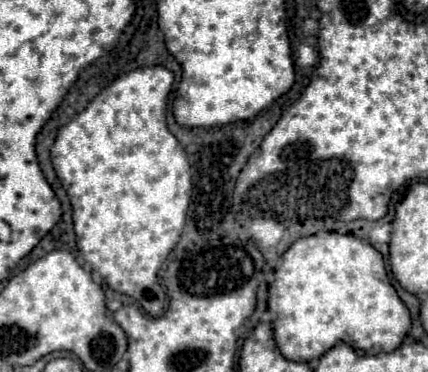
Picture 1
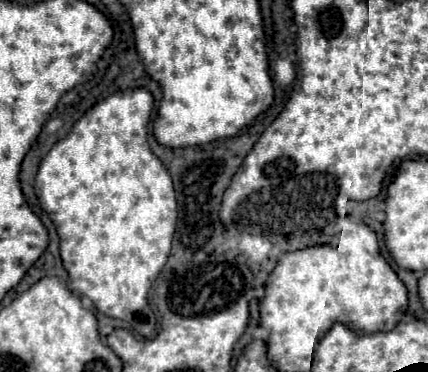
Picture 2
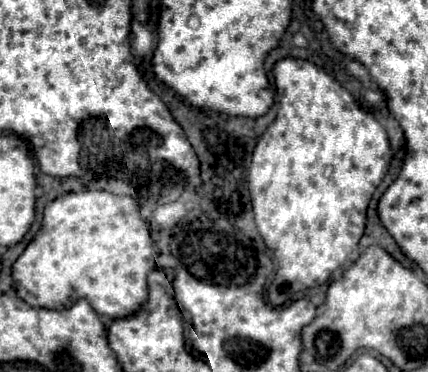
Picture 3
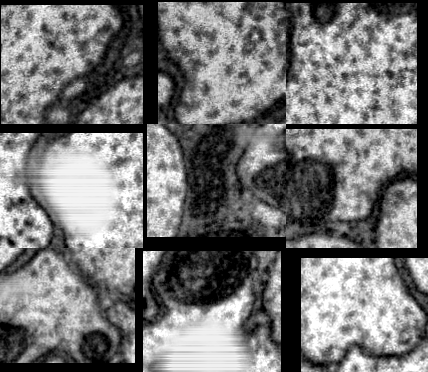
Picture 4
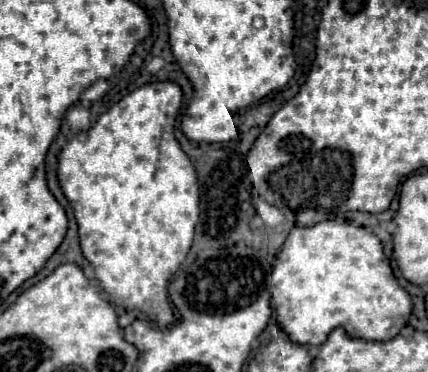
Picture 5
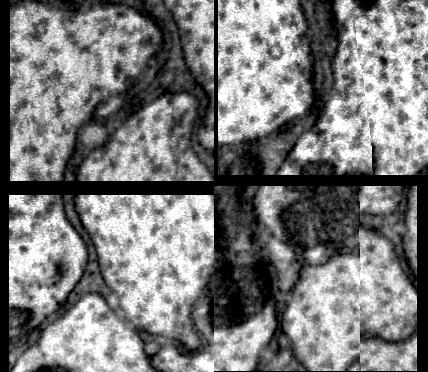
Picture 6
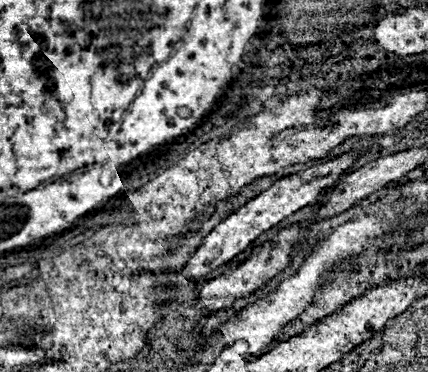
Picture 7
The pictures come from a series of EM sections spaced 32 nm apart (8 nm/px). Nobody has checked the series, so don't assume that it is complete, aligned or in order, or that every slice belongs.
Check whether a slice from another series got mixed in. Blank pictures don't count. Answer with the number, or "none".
7

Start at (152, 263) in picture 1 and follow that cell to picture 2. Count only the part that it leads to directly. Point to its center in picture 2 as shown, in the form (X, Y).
(115, 205)

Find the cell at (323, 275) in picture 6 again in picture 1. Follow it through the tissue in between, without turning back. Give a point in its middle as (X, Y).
(332, 288)

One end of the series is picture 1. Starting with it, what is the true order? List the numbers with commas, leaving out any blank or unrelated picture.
1, 2, 3, 4, 5, 6

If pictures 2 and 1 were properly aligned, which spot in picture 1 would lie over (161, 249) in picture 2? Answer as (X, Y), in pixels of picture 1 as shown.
(175, 227)

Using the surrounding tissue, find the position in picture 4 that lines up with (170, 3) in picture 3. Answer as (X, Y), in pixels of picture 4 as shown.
(275, 18)

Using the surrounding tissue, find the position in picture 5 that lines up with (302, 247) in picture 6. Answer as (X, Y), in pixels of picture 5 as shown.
(293, 210)

